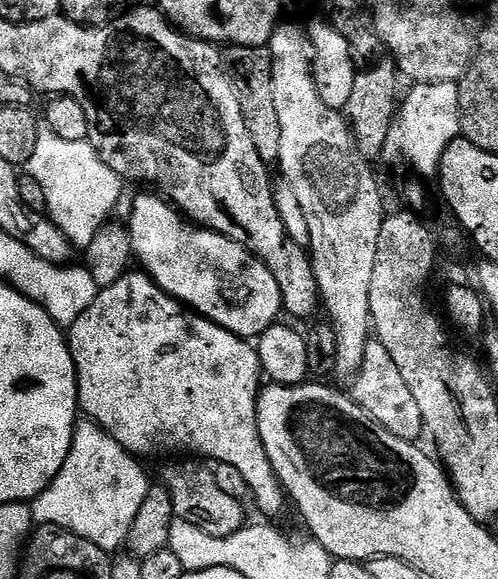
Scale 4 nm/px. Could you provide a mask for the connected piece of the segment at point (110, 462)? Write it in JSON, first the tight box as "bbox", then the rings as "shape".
{"bbox":[31,419,150,554],"shape":[[[81,419],[77,423],[72,435],[70,454],[66,454],[66,462],[62,462],[62,470],[42,490],[42,494],[31,501],[32,519],[37,525],[50,528],[61,528],[67,532],[78,534],[94,546],[109,554],[115,553],[116,547],[123,545],[128,539],[130,525],[138,514],[142,502],[146,502],[146,494],[150,487],[148,476],[139,459],[124,449],[119,442],[108,433],[105,428],[100,427],[95,420]]]}

